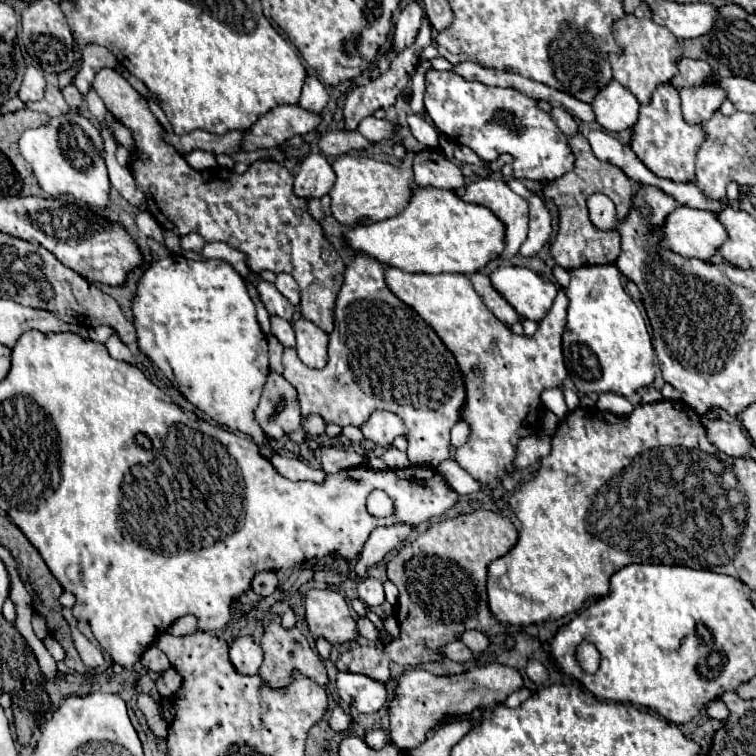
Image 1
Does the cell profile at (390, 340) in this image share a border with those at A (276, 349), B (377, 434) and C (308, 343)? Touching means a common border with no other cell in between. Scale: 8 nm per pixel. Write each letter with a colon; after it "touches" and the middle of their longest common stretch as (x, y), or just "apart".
A: touches (282, 360)
B: touches (391, 412)
C: touches (309, 366)

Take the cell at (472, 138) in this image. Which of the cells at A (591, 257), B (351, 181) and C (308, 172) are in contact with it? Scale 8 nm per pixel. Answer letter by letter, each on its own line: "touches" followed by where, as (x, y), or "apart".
A: touches (573, 163)
B: apart
C: apart

